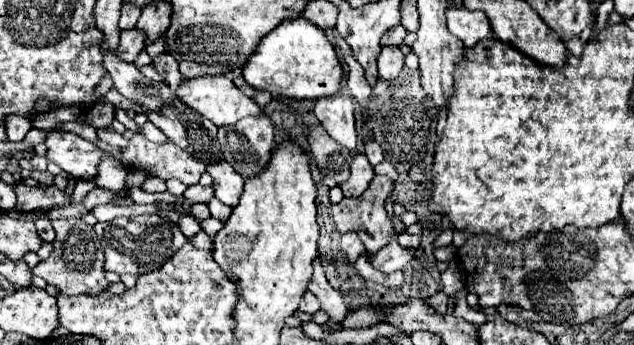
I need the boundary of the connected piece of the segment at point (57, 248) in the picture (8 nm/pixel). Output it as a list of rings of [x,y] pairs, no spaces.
[[[80,218],[56,220],[54,250],[48,260],[36,264],[34,276],[44,278],[48,284],[56,286],[66,296],[102,292],[108,286],[108,280],[104,278],[104,252],[92,226],[82,222]]]

